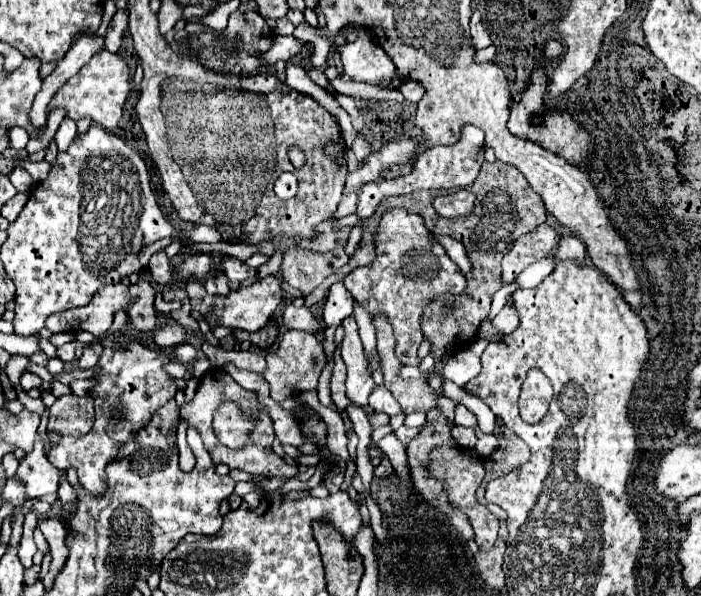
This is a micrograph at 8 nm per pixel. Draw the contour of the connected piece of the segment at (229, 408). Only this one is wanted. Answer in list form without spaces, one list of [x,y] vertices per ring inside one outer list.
[[[224,401],[214,417],[214,431],[220,435],[220,441],[228,447],[244,447],[248,443],[248,433],[252,423],[248,415],[233,401]]]

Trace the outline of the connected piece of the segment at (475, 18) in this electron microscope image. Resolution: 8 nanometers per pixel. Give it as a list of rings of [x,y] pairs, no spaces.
[[[478,7],[474,9],[472,19],[470,19],[470,33],[472,33],[472,43],[474,43],[474,47],[478,47],[478,49],[484,49],[484,47],[488,47],[488,45],[492,43],[488,31],[486,31],[486,27],[482,25],[482,15],[480,15]]]

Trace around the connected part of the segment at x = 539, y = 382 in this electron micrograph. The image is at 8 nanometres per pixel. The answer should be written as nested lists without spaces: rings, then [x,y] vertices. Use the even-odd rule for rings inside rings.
[[[538,369],[530,371],[520,393],[522,419],[530,423],[538,423],[546,415],[552,395],[554,391],[550,387],[550,379],[546,379],[546,375],[542,375]]]

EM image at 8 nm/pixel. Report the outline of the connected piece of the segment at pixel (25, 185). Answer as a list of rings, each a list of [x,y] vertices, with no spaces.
[[[16,167],[12,173],[10,173],[10,181],[12,181],[12,185],[20,191],[20,193],[30,193],[32,191],[32,187],[34,187],[34,179],[32,179],[32,175],[24,169],[24,167]]]

